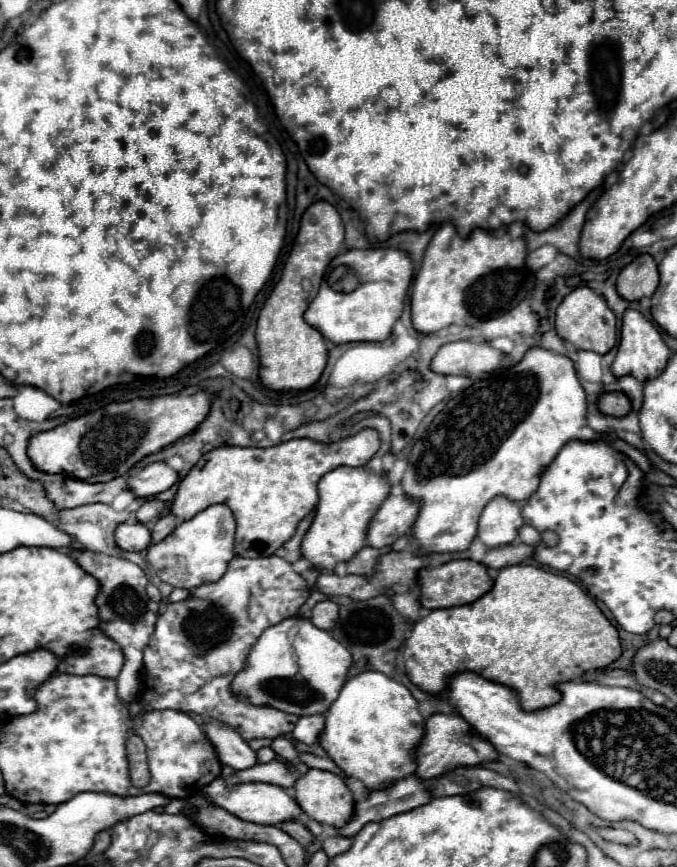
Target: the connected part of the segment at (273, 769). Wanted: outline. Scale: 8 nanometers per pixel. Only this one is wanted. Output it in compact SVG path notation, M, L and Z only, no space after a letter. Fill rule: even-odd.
M268 762L268 764L256 764L250 770L240 770L234 776L228 776L226 782L238 784L238 782L268 782L268 784L276 784L276 786L284 786L284 788L292 788L294 786L294 776L288 772L288 768L282 762Z

